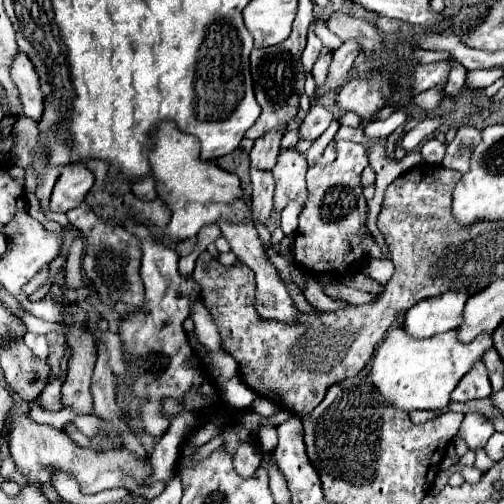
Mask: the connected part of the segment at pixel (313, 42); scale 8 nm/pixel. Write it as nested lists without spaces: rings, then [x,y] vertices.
[[[310,28],[310,30],[308,30],[308,44],[306,44],[304,52],[302,52],[302,66],[304,66],[304,72],[306,72],[306,74],[310,74],[314,62],[316,62],[318,56],[320,56],[320,50],[322,50],[322,42],[320,42],[320,38],[318,38],[318,36],[312,32],[312,28]]]

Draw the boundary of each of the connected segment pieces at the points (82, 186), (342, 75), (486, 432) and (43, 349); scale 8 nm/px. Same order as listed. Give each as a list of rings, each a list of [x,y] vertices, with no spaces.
[[[68,164],[62,168],[60,178],[52,190],[50,210],[68,212],[82,204],[84,196],[94,184],[94,174],[84,164]]]
[[[348,40],[338,50],[334,50],[334,58],[332,58],[332,64],[330,64],[330,70],[328,70],[328,80],[320,90],[316,90],[314,96],[320,96],[320,94],[340,86],[346,80],[346,74],[352,66],[354,58],[358,56],[358,52],[360,52],[358,40]]]
[[[466,414],[460,430],[462,430],[464,442],[468,444],[470,450],[484,448],[488,438],[496,432],[494,426],[488,424],[488,418],[484,418],[482,414]]]
[[[26,334],[24,336],[24,344],[32,350],[32,354],[42,360],[42,358],[48,358],[48,342],[46,342],[46,336],[36,336],[36,334]]]

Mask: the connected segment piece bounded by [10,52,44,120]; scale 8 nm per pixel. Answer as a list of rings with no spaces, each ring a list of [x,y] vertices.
[[[18,52],[16,58],[12,60],[10,76],[18,88],[20,102],[24,106],[24,116],[32,120],[40,120],[44,108],[42,108],[42,92],[38,84],[38,74],[24,52]]]

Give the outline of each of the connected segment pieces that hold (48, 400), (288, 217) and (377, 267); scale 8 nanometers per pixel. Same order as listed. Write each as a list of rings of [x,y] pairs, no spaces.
[[[50,376],[46,388],[40,392],[40,396],[36,398],[36,402],[44,408],[44,410],[62,410],[64,404],[60,402],[60,388],[62,388],[62,380],[58,376]]]
[[[288,202],[288,206],[282,210],[282,214],[280,214],[280,226],[282,226],[286,236],[296,232],[300,212],[302,212],[302,206],[296,206],[296,202]]]
[[[371,259],[363,273],[380,284],[386,285],[394,273],[394,266],[391,260]]]

